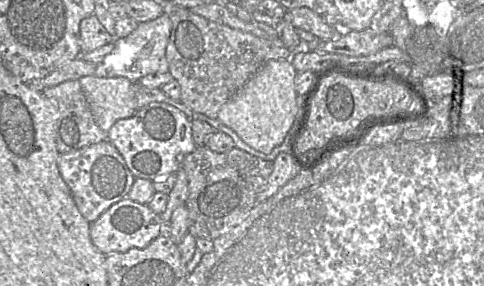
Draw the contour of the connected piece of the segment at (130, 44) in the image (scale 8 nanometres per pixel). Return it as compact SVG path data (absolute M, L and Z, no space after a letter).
M166 13L154 20L139 23L129 36L115 39L113 51L96 65L94 76L101 78L125 77L132 83L138 83L142 77L148 74L168 73L166 47L170 31L171 20Z

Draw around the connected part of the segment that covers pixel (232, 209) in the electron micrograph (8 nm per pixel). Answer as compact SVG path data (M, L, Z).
M199 146L186 155L181 163L188 179L186 207L189 210L189 233L195 238L215 240L240 224L256 205L257 195L265 188L273 171L273 162L255 157L241 149L217 153Z

